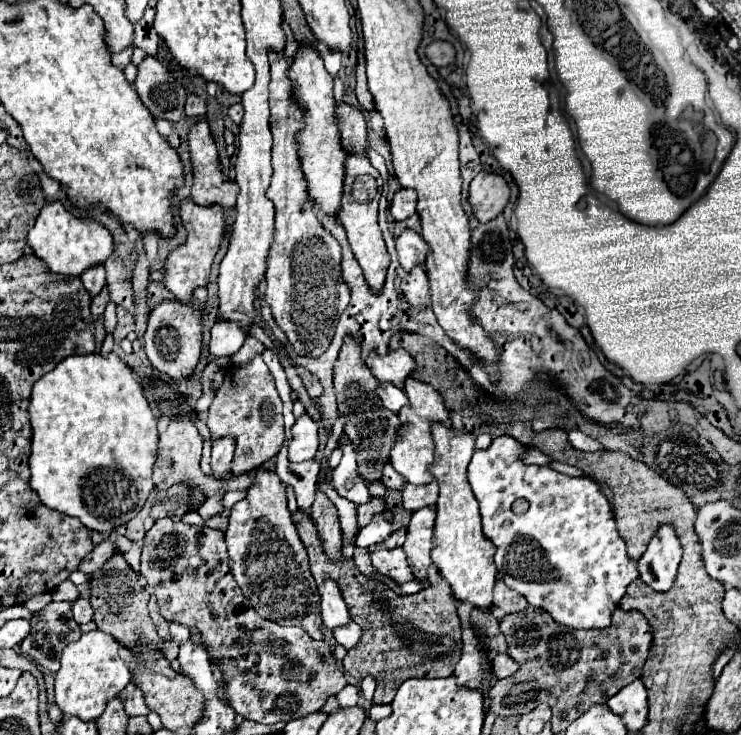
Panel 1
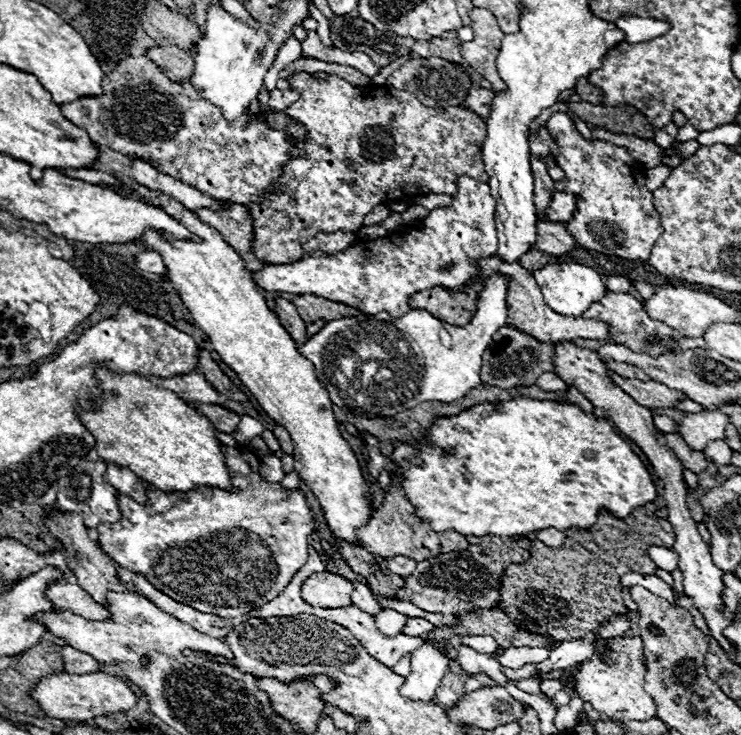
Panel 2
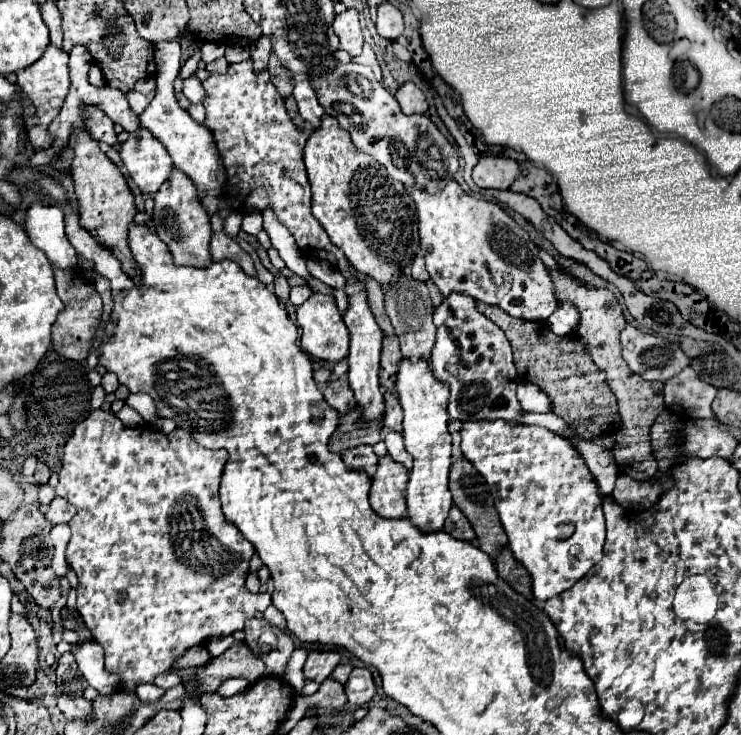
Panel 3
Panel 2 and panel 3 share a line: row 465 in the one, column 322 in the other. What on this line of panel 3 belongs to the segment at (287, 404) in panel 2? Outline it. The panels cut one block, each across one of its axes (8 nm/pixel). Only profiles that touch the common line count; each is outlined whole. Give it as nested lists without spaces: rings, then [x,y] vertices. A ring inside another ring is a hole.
[[[312,294],[304,304],[300,304],[296,308],[296,320],[298,326],[302,328],[302,336],[300,336],[300,346],[306,354],[320,358],[320,360],[330,360],[330,362],[338,362],[348,354],[348,328],[342,322],[342,316],[336,308],[334,296],[324,296],[324,294]]]

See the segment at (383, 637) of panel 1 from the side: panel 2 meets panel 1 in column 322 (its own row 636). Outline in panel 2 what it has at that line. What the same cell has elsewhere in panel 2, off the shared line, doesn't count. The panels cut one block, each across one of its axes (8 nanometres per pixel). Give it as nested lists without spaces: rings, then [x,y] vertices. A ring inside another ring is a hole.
[[[644,506],[636,508],[626,520],[616,520],[608,512],[598,516],[590,532],[566,530],[566,540],[558,548],[546,548],[542,542],[532,542],[530,560],[526,564],[512,564],[504,572],[500,588],[500,608],[520,628],[554,636],[554,640],[576,640],[586,636],[590,628],[598,628],[604,618],[624,612],[620,578],[628,572],[654,574],[656,566],[648,556],[650,546],[672,548],[676,540],[674,528],[668,520],[656,518]],[[576,540],[606,540],[600,554],[590,552]]]

